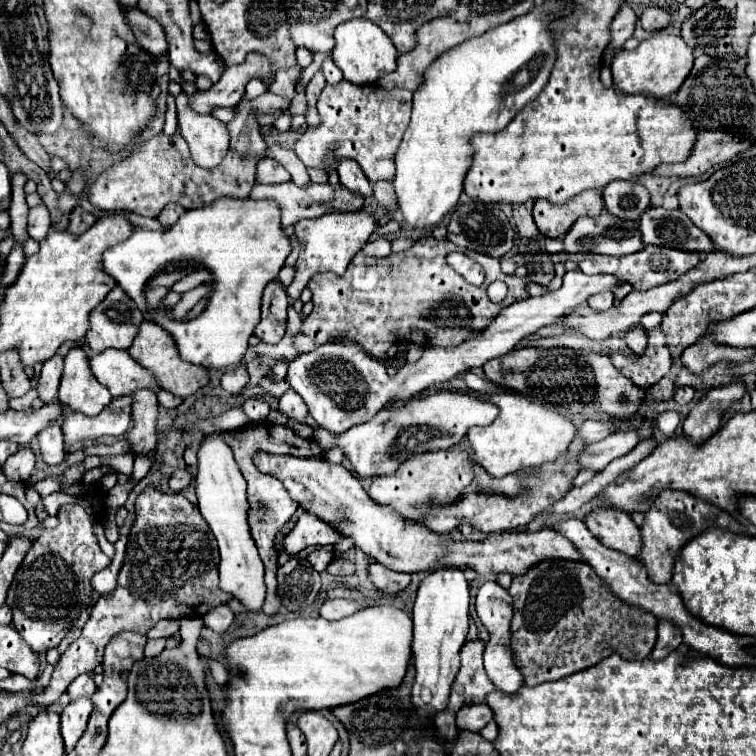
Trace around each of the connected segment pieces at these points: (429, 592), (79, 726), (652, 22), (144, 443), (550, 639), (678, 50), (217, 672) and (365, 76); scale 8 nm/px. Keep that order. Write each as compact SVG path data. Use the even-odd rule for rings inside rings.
M437 567L427 573L427 577L421 581L415 607L413 607L413 661L415 661L415 683L413 683L413 705L417 707L417 713L421 713L421 719L429 721L429 717L441 709L445 709L449 701L449 689L451 683L459 671L459 651L467 641L467 627L469 627L469 583L463 577L463 569L459 567Z
M79 697L77 701L71 701L63 713L61 713L61 735L65 741L65 751L71 751L81 733L85 731L87 719L93 711L93 699L91 697Z
M647 7L643 13L641 13L641 25L645 31L653 33L653 31L661 31L665 27L671 25L671 13L667 13L665 9L661 7Z
M137 389L133 399L133 429L127 437L127 441L133 447L133 455L149 453L157 447L155 437L155 419L157 419L157 397L149 389Z
M545 559L533 565L525 575L513 577L509 587L513 597L511 619L511 653L517 669L525 679L525 687L535 687L545 681L557 681L577 671L583 671L603 657L617 653L623 659L645 659L657 639L657 619L647 611L635 609L619 601L607 591L601 579L583 561Z
M655 33L639 43L635 51L619 51L611 63L613 85L627 95L653 95L657 99L673 95L693 67L691 47L677 35Z
M204 659L206 663L209 665L210 672L216 682L223 686L229 680L229 674L224 664L220 661L216 661L215 659Z
M357 17L353 21L345 21L335 29L335 47L333 47L333 61L343 71L343 77L355 85L371 85L383 75L395 71L397 67L397 49L389 41L389 37L373 25L367 17Z

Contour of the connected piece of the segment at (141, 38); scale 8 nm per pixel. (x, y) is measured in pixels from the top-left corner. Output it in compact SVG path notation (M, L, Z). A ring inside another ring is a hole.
M129 7L125 9L125 17L137 37L137 41L149 51L153 53L155 57L163 57L169 49L169 43L167 43L167 35L165 35L165 29L161 27L161 23L157 19L153 19L151 15L143 13L141 9L137 7Z

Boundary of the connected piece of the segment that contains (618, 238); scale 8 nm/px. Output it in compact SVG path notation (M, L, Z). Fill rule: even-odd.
M601 213L597 217L579 217L575 221L575 225L569 229L569 235L563 237L563 251L569 253L571 257L581 255L613 255L613 257L623 257L623 255L631 255L637 253L639 249L643 249L643 241L639 235L639 221L621 221L609 213Z

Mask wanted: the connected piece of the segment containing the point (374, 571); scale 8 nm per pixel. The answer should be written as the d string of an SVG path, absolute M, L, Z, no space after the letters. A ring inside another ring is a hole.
M381 563L369 565L369 577L377 589L381 589L383 593L389 593L389 595L403 591L411 581L411 573L397 573L393 569L383 567Z

